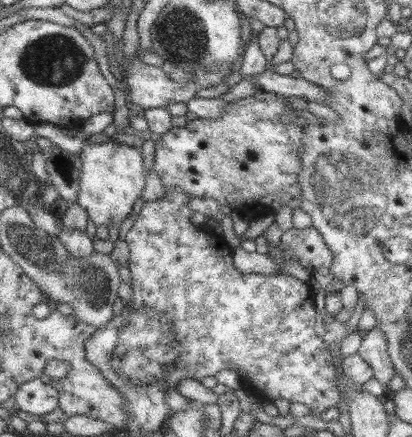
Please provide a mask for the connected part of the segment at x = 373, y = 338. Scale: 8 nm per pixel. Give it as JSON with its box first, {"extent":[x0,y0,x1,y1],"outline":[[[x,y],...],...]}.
{"extent":[356,327,394,388],"outline":[[[375,327],[362,333],[362,341],[356,353],[371,368],[373,378],[384,388],[394,374],[393,366],[386,350],[387,342],[384,340],[384,334]]]}

